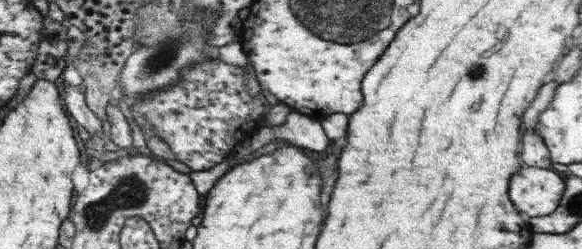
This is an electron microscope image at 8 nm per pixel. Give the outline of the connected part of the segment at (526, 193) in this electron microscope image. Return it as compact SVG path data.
M523 165L510 176L510 200L512 204L529 217L546 216L561 206L564 198L564 180L556 174L556 170L544 170L529 165Z

